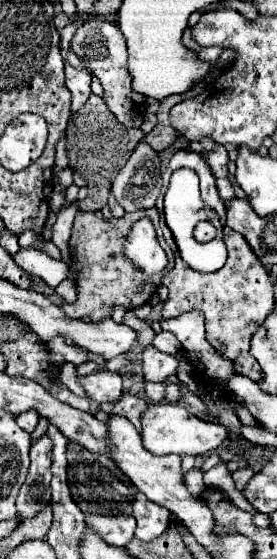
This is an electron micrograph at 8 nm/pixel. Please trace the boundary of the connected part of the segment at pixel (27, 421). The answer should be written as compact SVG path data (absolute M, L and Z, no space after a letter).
M27 411L27 413L17 415L17 425L19 425L21 429L25 429L27 433L33 433L35 427L37 427L37 423L39 423L39 415L33 413L33 411Z

